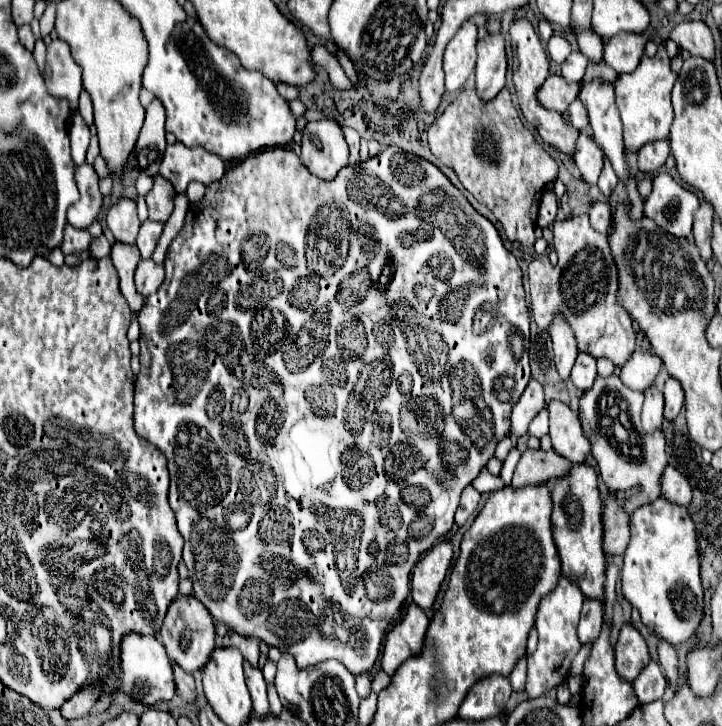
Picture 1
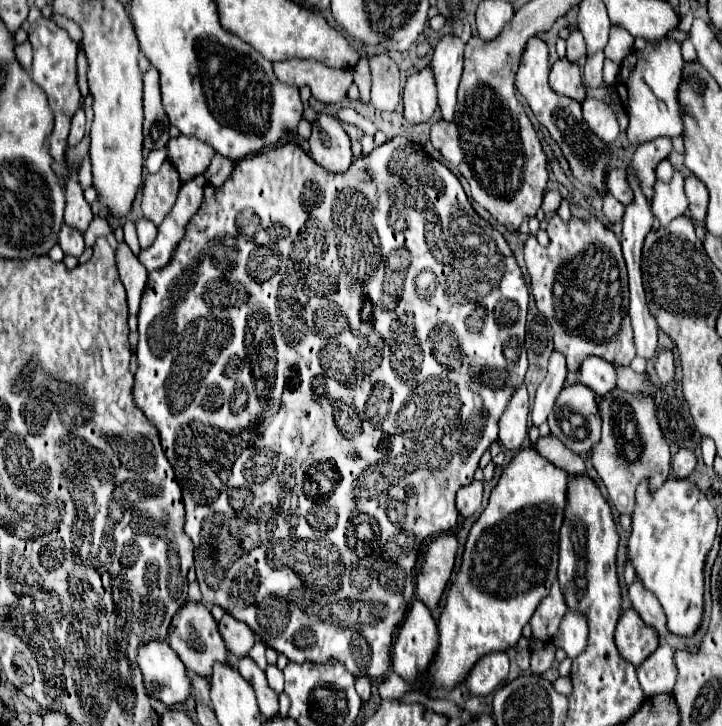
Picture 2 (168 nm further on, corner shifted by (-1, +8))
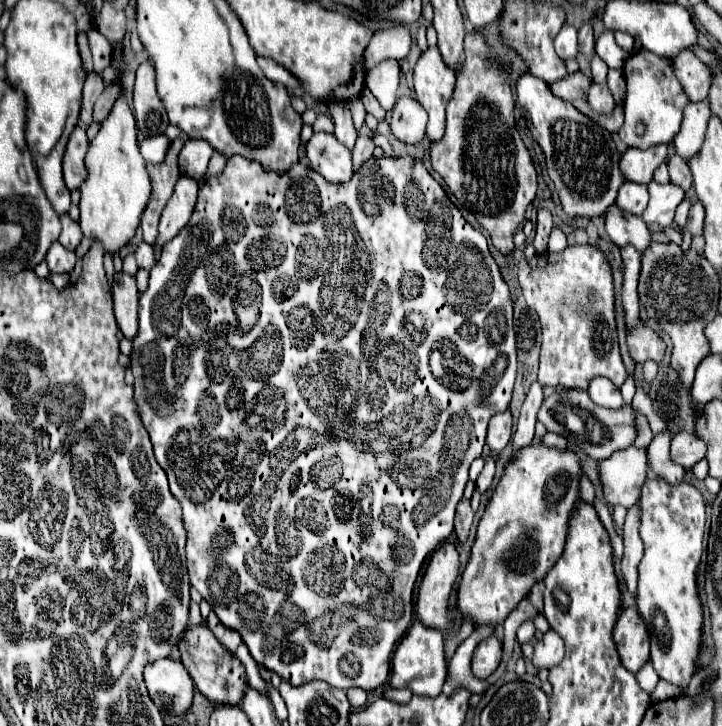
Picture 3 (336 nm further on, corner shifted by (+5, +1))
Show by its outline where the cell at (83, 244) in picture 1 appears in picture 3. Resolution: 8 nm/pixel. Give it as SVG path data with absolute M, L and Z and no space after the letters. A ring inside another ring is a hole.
M58 241L50 247L46 255L46 263L50 273L70 273L76 265L76 255L72 251L66 251Z

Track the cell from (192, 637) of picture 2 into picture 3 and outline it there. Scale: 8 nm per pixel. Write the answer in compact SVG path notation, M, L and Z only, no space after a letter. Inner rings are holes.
M206 625L188 627L178 643L178 651L196 689L208 701L212 701L214 705L238 705L242 701L242 695L248 687L244 665L236 655L232 655L218 643L218 639L212 635L212 631Z

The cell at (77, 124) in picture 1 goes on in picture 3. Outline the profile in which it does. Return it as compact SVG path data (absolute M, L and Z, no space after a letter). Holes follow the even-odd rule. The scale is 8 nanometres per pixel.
M78 125L70 135L70 141L68 141L68 147L64 153L64 161L62 161L64 183L70 191L80 189L80 185L84 183L84 179L88 175L88 169L84 163L88 145L90 145L90 141L86 135L86 127Z

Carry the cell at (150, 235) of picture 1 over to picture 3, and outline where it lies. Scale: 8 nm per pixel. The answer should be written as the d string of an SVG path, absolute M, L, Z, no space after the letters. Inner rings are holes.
M140 243L138 249L136 249L136 261L138 261L138 267L152 267L156 263L156 255L154 255L154 249L148 245L148 243Z

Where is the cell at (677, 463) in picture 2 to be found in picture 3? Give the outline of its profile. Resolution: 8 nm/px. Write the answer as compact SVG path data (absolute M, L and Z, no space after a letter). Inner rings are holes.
M682 431L672 437L670 455L672 455L672 461L680 463L684 469L690 469L706 455L706 445L702 443L702 439L698 439L698 433Z

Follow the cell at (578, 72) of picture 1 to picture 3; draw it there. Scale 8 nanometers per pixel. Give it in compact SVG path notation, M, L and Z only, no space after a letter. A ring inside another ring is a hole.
M564 25L554 37L554 49L562 59L574 59L578 55L578 31L572 25Z

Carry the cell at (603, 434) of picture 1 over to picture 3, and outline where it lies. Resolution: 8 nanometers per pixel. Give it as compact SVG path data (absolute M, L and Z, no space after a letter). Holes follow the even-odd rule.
M628 447L600 461L604 501L612 507L622 505L626 509L638 503L640 487L646 481L646 471L648 471L646 449Z

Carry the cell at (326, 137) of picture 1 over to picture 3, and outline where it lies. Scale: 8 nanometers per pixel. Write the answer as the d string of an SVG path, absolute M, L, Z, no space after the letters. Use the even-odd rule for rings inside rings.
M314 133L306 145L310 167L328 183L348 183L354 175L350 149L344 147L332 133Z

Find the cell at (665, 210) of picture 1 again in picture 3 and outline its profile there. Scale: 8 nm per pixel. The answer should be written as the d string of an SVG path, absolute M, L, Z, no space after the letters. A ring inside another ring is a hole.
M652 181L648 185L648 189L650 189L650 201L648 201L648 207L642 213L644 223L648 227L652 223L660 223L664 227L666 225L672 225L674 211L682 203L682 199L684 199L686 193L678 185L674 185L674 183L660 185L656 181Z

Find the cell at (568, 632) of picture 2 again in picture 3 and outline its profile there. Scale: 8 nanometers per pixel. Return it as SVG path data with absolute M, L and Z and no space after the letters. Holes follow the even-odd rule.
M546 631L540 641L534 645L532 663L536 669L550 669L560 663L564 657L564 641L556 631Z

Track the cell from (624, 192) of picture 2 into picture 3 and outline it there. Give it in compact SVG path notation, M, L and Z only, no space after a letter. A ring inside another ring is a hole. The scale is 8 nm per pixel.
M626 181L620 191L618 191L618 199L616 205L632 215L642 215L642 211L646 209L648 203L648 187L644 183L630 183Z

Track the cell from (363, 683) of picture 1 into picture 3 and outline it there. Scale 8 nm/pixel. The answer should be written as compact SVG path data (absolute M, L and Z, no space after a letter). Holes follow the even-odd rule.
M352 687L352 689L348 689L348 701L350 701L350 705L352 705L352 707L356 707L356 709L364 707L366 697L368 697L368 693L366 693L366 691L362 691L360 687Z

